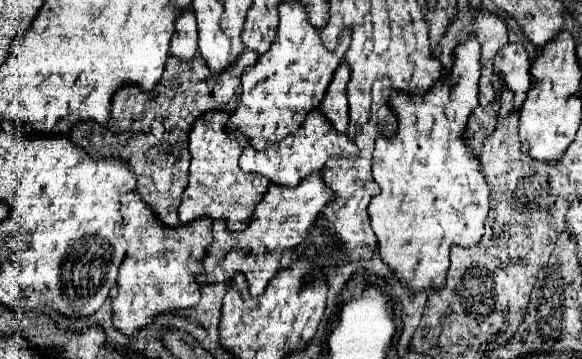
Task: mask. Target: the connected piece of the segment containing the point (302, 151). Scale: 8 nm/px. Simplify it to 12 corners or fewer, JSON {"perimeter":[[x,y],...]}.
{"perimeter":[[324,113],[300,131],[254,151],[240,169],[296,187],[320,173],[330,155],[356,157],[354,141]]}

